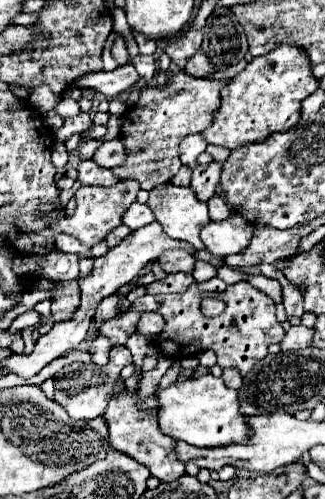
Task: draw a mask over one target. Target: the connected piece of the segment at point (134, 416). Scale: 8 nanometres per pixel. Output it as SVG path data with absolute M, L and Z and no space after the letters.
M178 364L170 366L168 372L162 376L156 392L146 396L144 400L138 396L138 388L128 390L124 386L122 392L110 400L110 404L106 408L106 414L104 414L108 434L110 434L110 448L118 450L118 452L126 452L126 456L132 456L140 464L146 464L146 468L150 468L150 474L160 478L162 482L172 482L178 476L186 474L182 460L178 460L178 454L174 452L176 440L168 440L170 436L162 436L162 432L158 428L158 392L162 388L168 388L168 386L176 384L178 368L180 368Z

